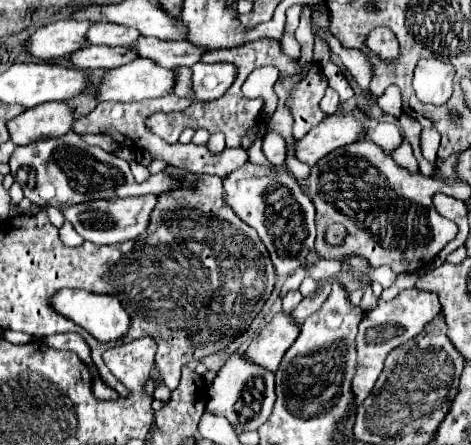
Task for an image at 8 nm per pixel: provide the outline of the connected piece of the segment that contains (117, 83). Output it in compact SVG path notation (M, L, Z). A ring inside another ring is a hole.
M136 59L128 65L110 69L100 83L100 101L144 101L164 97L174 91L176 71L152 63L152 59Z

